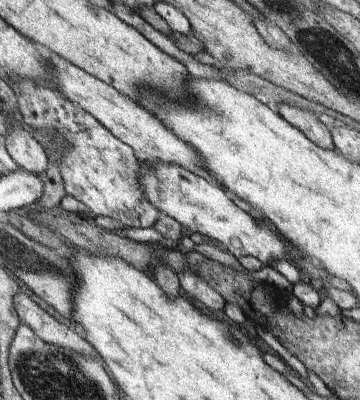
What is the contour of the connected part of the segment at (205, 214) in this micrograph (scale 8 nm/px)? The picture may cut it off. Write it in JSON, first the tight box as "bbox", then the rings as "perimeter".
{"bbox":[139,160,287,265],"perimeter":[[[149,160],[139,164],[139,184],[144,197],[162,214],[180,223],[185,233],[200,232],[224,244],[234,257],[252,255],[264,265],[283,260],[287,249],[284,243],[246,211],[237,207],[222,186],[210,183],[178,164]]]}

